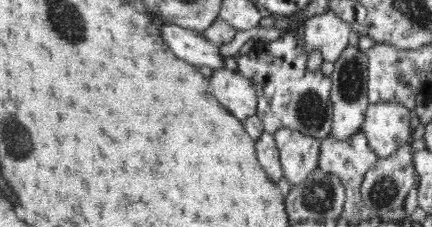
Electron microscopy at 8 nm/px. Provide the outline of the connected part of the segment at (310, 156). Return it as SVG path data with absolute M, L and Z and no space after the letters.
M291 129L276 130L274 137L279 149L282 176L291 186L299 186L318 170L320 140Z

